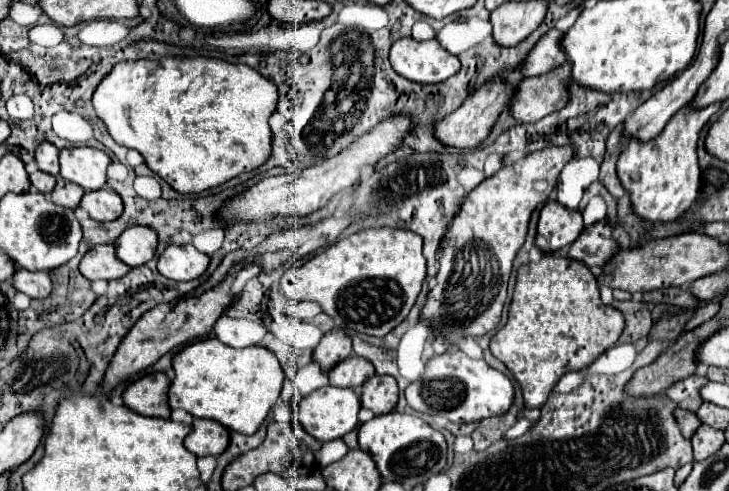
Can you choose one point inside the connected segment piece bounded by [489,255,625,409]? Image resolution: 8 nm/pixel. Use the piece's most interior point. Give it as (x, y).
(557, 323)

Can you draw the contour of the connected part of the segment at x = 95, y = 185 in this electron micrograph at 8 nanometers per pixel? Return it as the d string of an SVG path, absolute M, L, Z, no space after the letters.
M75 147L75 149L61 149L59 165L61 177L81 185L85 191L103 189L107 179L105 171L111 159L105 151L93 147Z

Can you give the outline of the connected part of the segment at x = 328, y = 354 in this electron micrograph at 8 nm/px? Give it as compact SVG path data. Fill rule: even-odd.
M335 327L321 337L321 341L313 353L313 359L321 365L323 371L329 371L333 365L347 359L351 353L353 353L351 337L347 335L347 331Z

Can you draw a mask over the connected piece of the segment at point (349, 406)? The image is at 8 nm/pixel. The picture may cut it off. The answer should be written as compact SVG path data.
M333 385L315 389L311 395L299 397L293 403L293 415L295 415L297 425L303 431L307 431L311 437L315 437L319 443L339 439L339 437L347 435L349 431L353 431L359 423L359 419L357 419L359 409L361 409L361 401L359 401L359 395L355 393L355 389L341 389L341 387L333 387Z

